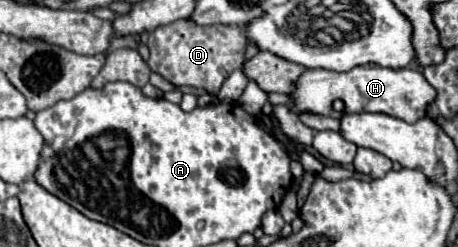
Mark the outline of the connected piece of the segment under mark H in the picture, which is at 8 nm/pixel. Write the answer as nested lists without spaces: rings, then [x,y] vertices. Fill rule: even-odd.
[[[359,65],[353,67],[347,73],[337,73],[337,71],[327,71],[327,69],[309,69],[297,79],[297,89],[291,95],[293,101],[293,111],[311,111],[327,117],[339,117],[331,109],[331,103],[335,99],[345,101],[345,107],[349,113],[361,113],[361,111],[371,111],[371,113],[389,113],[397,119],[403,121],[419,121],[427,115],[427,107],[435,101],[437,91],[427,83],[421,71],[405,67],[399,71],[381,67],[381,65]]]

